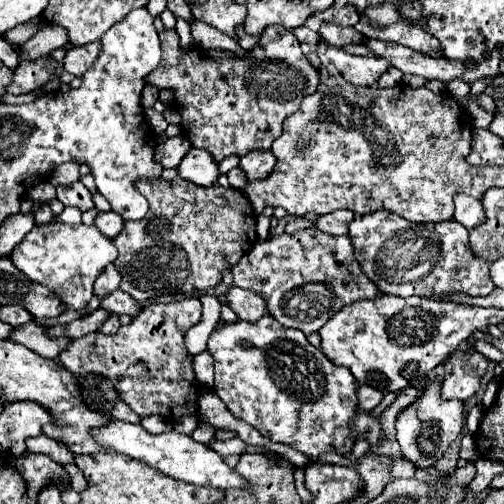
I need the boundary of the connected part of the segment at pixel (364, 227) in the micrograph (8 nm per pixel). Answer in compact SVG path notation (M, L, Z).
M378 210L374 214L356 216L350 222L350 240L354 246L354 258L358 260L362 272L380 288L382 294L392 294L400 298L408 298L412 294L422 298L446 298L454 292L462 292L466 296L488 296L494 290L494 284L488 276L490 262L484 262L482 258L476 258L472 254L468 244L468 230L456 220L436 224L414 224L396 214Z

